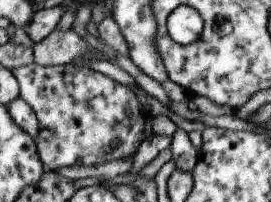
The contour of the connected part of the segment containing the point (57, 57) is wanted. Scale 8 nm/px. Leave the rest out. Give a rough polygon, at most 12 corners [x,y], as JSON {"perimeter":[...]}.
{"perimeter":[[71,29],[35,43],[33,62],[70,64],[92,50]]}

